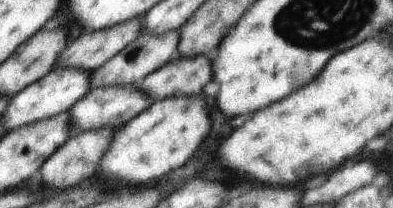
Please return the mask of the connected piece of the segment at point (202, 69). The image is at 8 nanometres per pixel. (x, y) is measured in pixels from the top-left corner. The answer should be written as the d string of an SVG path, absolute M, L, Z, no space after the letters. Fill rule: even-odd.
M178 55L148 75L140 89L154 103L174 96L199 95L212 79L213 63L209 56Z

